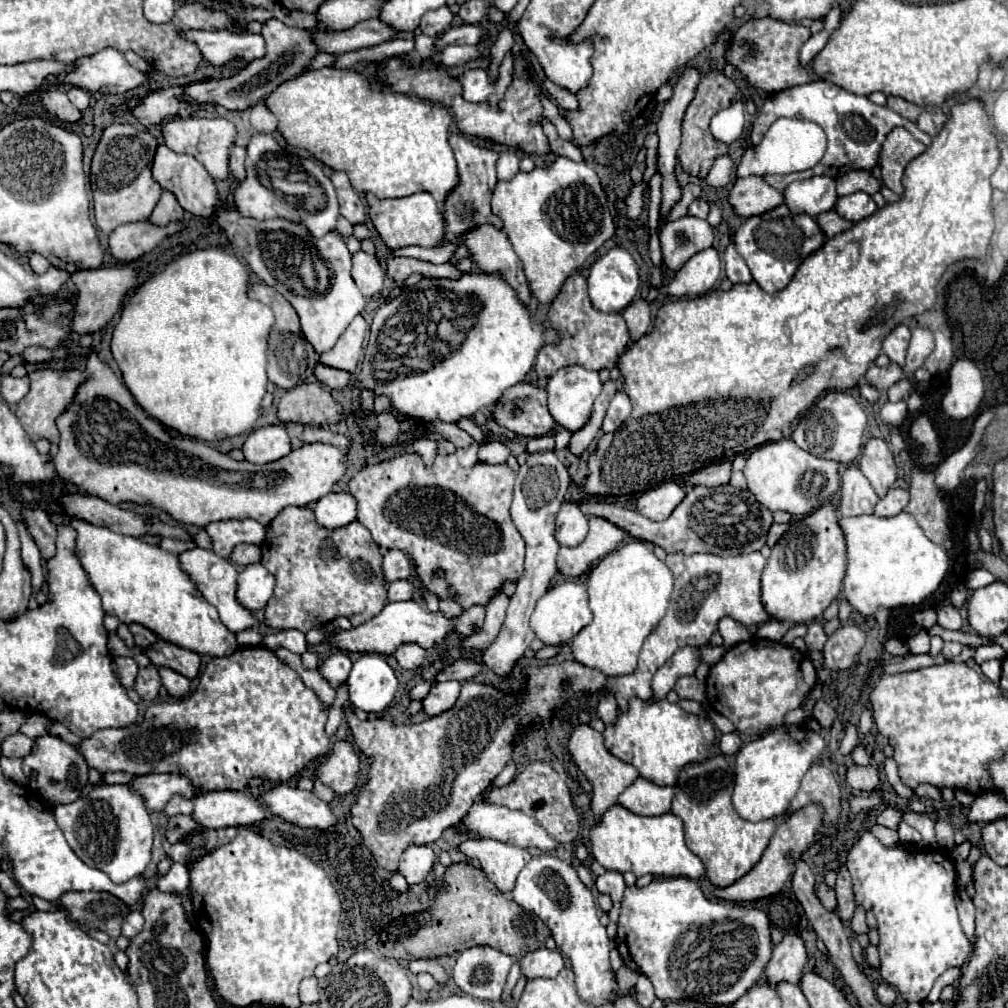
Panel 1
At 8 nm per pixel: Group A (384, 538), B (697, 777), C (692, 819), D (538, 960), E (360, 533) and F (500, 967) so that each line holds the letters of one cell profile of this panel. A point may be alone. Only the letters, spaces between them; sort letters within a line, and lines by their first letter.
A
B C
D
E
F

